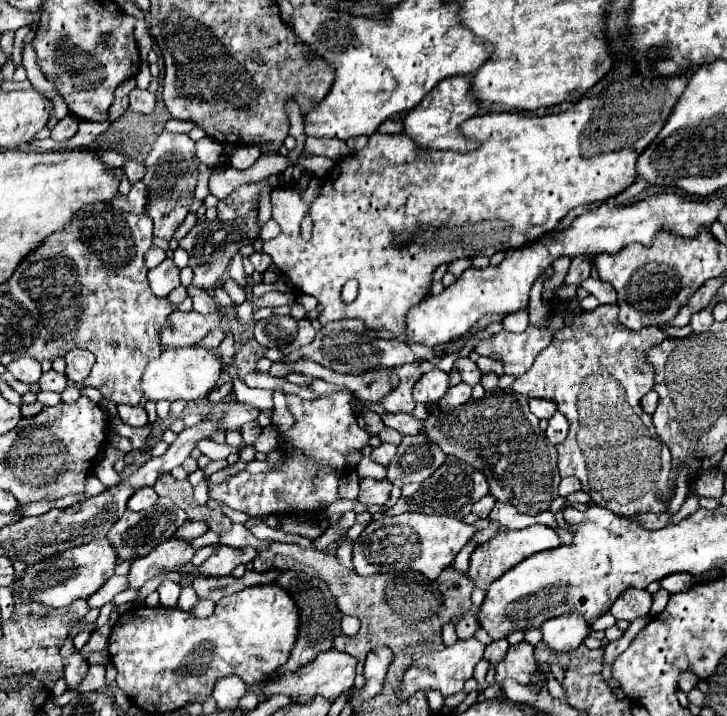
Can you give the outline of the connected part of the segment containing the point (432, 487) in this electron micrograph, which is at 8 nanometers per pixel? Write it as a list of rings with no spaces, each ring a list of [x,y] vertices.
[[[447,457],[445,463],[423,483],[415,485],[405,485],[401,489],[401,499],[397,501],[397,505],[393,505],[389,509],[387,515],[399,515],[405,511],[417,511],[417,513],[427,513],[427,515],[453,515],[463,519],[465,515],[471,513],[473,503],[477,503],[483,495],[489,493],[487,487],[487,479],[483,473],[479,473],[477,469],[473,469],[471,465],[455,459],[455,457]]]

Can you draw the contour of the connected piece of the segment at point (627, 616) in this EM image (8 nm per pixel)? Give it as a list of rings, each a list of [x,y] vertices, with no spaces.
[[[627,589],[617,597],[617,601],[611,605],[611,615],[615,619],[625,619],[625,621],[635,621],[639,617],[649,615],[653,597],[647,589]]]

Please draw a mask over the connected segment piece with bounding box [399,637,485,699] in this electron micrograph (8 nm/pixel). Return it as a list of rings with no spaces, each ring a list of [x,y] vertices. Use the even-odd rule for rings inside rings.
[[[473,637],[467,641],[457,641],[453,647],[445,647],[443,651],[423,653],[423,657],[419,657],[419,661],[415,661],[415,665],[411,665],[405,671],[399,697],[407,699],[415,691],[425,691],[425,689],[437,689],[443,693],[443,697],[459,693],[463,689],[463,683],[469,677],[473,677],[473,667],[483,659],[483,651],[485,651],[485,645]]]

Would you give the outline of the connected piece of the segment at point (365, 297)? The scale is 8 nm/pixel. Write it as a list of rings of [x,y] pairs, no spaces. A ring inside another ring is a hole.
[[[635,75],[613,83],[605,93],[583,97],[563,113],[543,117],[511,113],[477,115],[461,125],[461,135],[481,143],[481,147],[469,153],[417,151],[415,143],[405,135],[373,133],[361,151],[347,155],[333,169],[313,203],[305,203],[301,191],[293,185],[271,191],[273,219],[279,223],[281,233],[275,239],[263,241],[263,251],[295,289],[313,295],[323,305],[319,315],[321,325],[341,319],[359,319],[371,329],[403,333],[403,315],[427,297],[431,275],[439,265],[461,257],[491,257],[497,251],[535,243],[555,231],[557,223],[571,209],[605,201],[627,189],[637,177],[635,161],[639,153],[655,139],[687,81],[689,75],[659,81]],[[307,215],[313,219],[313,237],[309,241],[301,239],[301,223]],[[349,279],[359,281],[359,295],[353,303],[341,299],[341,287]]]

